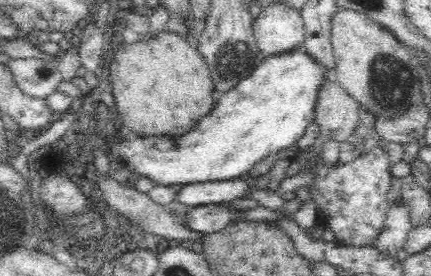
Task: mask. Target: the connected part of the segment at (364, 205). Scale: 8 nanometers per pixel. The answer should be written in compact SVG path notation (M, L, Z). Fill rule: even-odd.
M377 144L369 154L360 156L351 162L331 162L331 164L323 164L321 153L315 153L307 159L298 170L299 174L311 174L313 180L309 182L309 186L305 186L307 192L311 194L311 202L317 208L316 226L327 230L331 230L335 235L335 241L339 245L369 247L381 232L387 211L389 210L390 202L387 201L389 195L391 177L389 167L388 154Z

